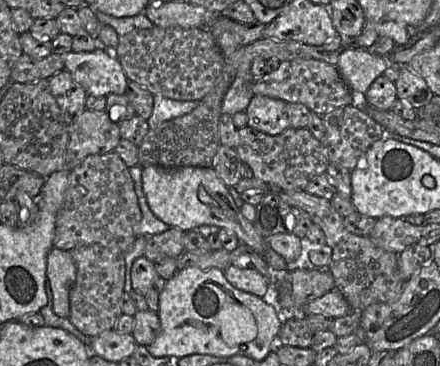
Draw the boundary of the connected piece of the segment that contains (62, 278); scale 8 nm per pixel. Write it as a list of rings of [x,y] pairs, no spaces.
[[[53,247],[47,255],[46,279],[52,292],[52,310],[61,317],[70,313],[69,294],[76,280],[76,266],[71,252]]]

